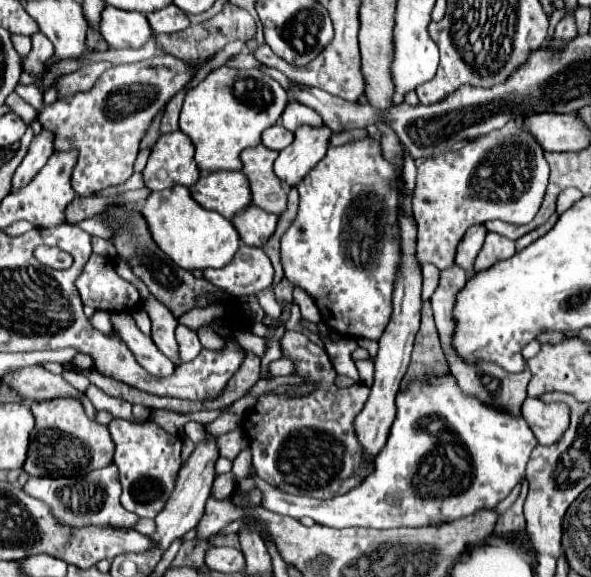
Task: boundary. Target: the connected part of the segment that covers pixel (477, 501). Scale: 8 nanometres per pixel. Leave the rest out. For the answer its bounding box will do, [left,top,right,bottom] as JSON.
[250,373,538,529]

